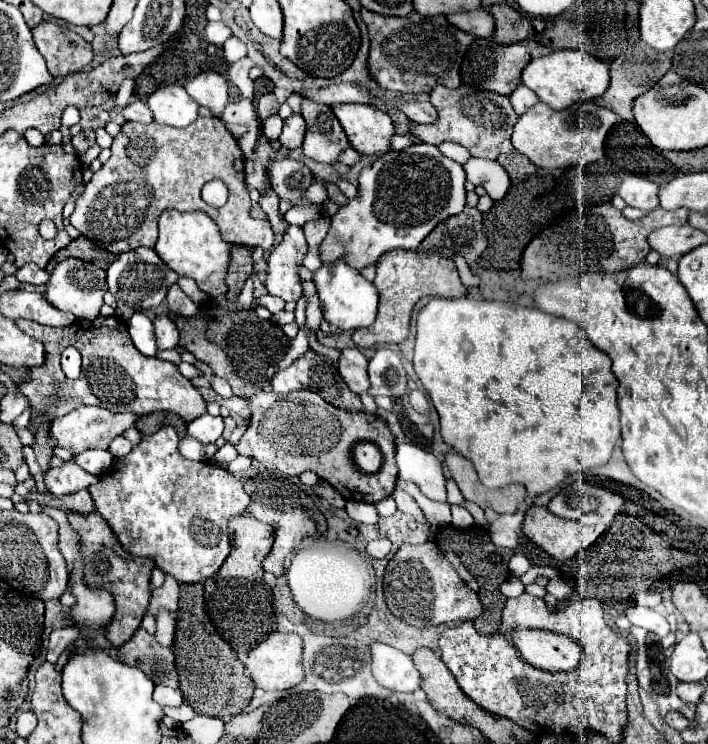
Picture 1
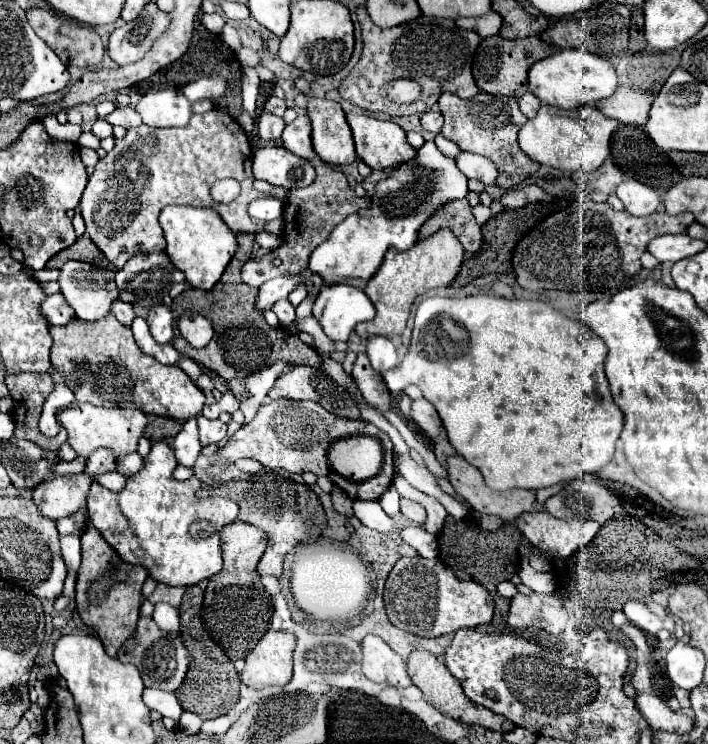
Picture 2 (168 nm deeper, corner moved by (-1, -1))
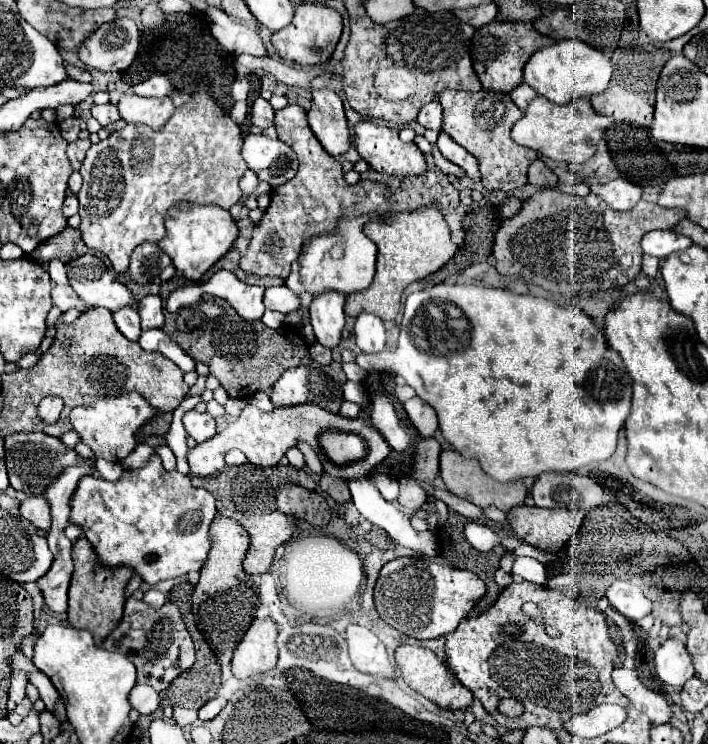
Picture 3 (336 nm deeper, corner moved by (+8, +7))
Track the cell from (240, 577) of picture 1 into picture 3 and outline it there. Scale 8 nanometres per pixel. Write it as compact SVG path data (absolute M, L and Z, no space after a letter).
M216 516L210 524L210 540L212 548L206 564L200 570L200 582L192 594L192 614L198 624L198 630L204 634L204 640L210 644L212 652L220 660L220 664L230 664L232 652L242 640L244 632L254 620L258 600L258 590L252 586L250 576L242 568L242 560L248 550L248 534L246 530L224 516Z

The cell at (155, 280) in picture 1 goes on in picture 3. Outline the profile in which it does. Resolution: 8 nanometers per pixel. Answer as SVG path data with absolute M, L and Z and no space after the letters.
M144 242L144 244L138 244L138 248L134 248L128 272L132 274L132 278L138 286L146 286L146 284L150 284L150 280L154 276L160 276L160 272L168 264L172 264L172 260L166 252L162 252L158 248L158 244Z

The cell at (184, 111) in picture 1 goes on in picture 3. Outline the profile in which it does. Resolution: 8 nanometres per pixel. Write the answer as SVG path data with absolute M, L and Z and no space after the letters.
M124 94L118 100L118 112L122 120L130 124L146 124L154 130L164 128L166 120L174 112L174 104L168 96L164 98L144 98L136 94Z

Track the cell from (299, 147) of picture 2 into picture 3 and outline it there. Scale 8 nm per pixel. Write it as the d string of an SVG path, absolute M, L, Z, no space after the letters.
M288 104L286 108L276 110L274 128L278 138L296 152L300 168L290 182L272 190L270 206L254 228L248 252L240 258L240 268L256 276L280 276L286 280L304 240L334 232L340 218L364 216L370 212L390 212L392 194L390 188L380 182L360 180L354 186L346 184L342 164L322 148L308 126L306 110L302 106Z

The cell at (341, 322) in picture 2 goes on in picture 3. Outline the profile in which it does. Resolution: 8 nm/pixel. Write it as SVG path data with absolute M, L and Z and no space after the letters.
M324 292L312 300L312 326L318 344L334 350L342 340L344 330L344 296L338 292Z

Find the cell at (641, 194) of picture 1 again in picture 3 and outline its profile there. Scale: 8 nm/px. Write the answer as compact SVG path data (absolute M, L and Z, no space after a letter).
M616 178L606 184L592 184L590 190L592 190L592 194L600 196L610 208L614 208L618 212L634 208L634 204L642 196L642 188L628 182L626 178Z

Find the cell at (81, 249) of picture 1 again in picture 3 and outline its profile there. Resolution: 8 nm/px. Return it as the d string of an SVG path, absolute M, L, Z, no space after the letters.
M64 228L58 236L52 236L50 240L46 240L46 244L38 244L38 248L30 254L30 258L36 262L50 262L58 258L64 264L68 264L70 260L76 260L78 256L84 256L88 252L92 250L86 248L86 244L82 242L80 230Z

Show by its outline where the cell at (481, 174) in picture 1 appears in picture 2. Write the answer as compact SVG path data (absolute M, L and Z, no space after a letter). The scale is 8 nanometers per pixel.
M461 152L457 156L457 168L467 176L467 178L477 178L481 180L485 186L495 184L497 180L497 168L491 160L479 156L479 154L469 154L469 152Z

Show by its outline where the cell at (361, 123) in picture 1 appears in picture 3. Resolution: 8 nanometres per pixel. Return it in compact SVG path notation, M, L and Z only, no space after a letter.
M358 122L354 126L356 150L360 156L378 172L394 174L394 176L420 176L426 170L426 158L418 150L414 142L402 142L398 138L398 130L388 126L378 126L374 122Z

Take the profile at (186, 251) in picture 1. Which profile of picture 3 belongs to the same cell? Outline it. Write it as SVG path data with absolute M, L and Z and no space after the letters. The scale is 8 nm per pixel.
M182 204L170 210L166 220L166 236L158 246L172 258L172 264L188 280L200 280L208 268L212 268L236 242L238 226L228 210L218 206L192 206Z

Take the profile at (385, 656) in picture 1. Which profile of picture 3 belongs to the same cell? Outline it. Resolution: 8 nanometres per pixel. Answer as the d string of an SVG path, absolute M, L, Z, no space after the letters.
M352 624L344 632L352 664L366 674L378 674L384 678L394 678L394 666L388 660L384 644L376 634L364 626Z

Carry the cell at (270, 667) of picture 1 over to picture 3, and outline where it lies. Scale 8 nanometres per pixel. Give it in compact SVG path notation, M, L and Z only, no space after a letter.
M254 620L240 640L232 656L232 672L236 678L248 678L276 668L276 624L268 620Z

